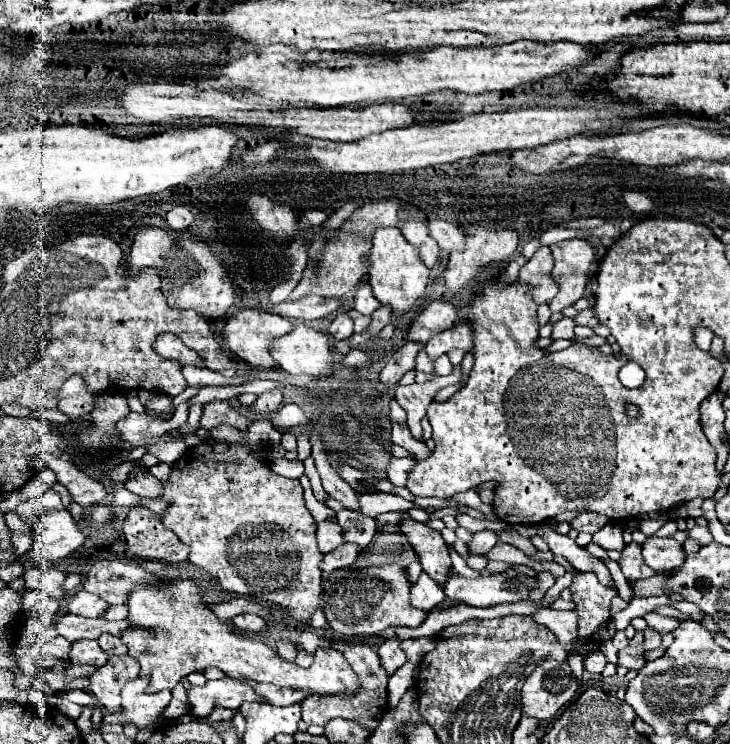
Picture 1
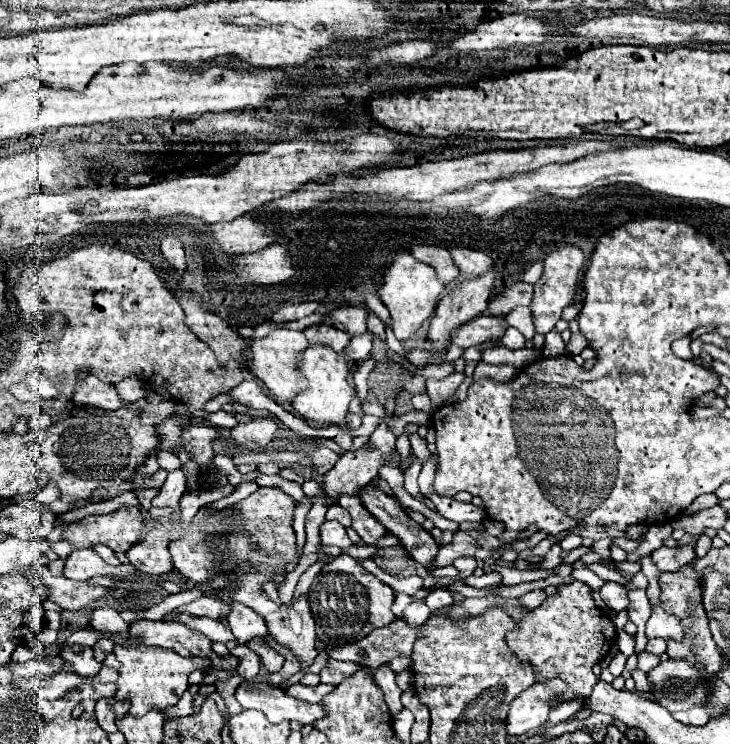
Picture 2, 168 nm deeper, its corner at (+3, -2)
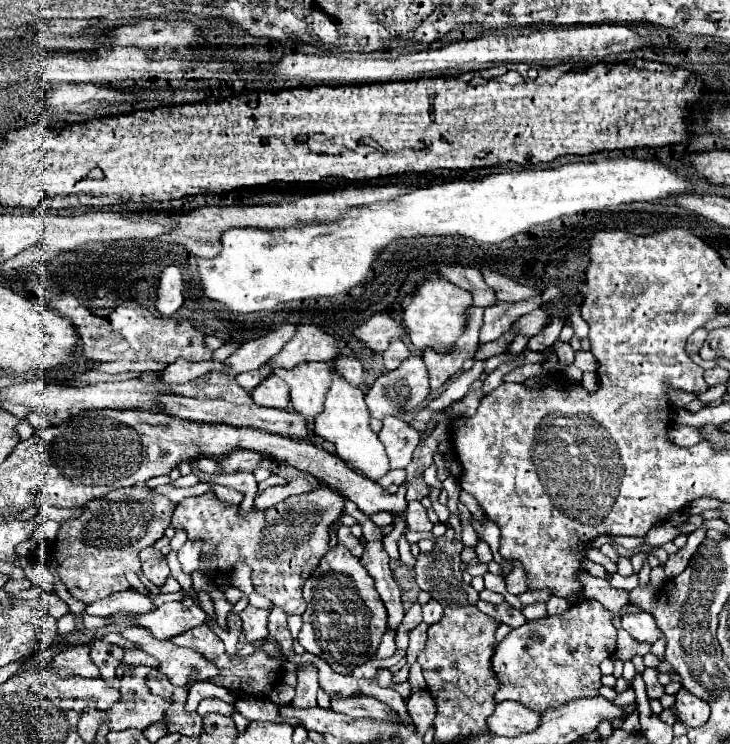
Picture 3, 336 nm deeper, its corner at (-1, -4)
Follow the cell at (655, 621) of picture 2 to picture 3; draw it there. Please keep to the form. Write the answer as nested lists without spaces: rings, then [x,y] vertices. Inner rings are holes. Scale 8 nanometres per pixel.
[[[619,629],[619,643],[617,643],[617,651],[615,651],[615,655],[617,655],[621,661],[631,659],[633,653],[645,655],[645,653],[648,653],[650,649],[651,644],[633,641],[631,635],[627,635],[625,629]]]

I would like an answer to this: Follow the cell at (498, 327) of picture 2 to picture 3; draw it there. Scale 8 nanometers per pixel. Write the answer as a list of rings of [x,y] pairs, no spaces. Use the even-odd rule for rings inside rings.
[[[535,309],[533,313],[527,313],[527,315],[519,317],[509,327],[509,333],[531,337],[531,335],[535,335],[535,331],[539,331],[539,327],[543,327],[543,319],[547,319],[547,313],[543,309]]]

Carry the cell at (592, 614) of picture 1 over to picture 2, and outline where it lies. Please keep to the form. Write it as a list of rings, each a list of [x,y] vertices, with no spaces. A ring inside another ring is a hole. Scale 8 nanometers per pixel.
[[[581,581],[559,587],[553,597],[547,597],[537,609],[529,611],[505,637],[517,659],[533,667],[535,681],[559,677],[567,683],[567,691],[557,695],[557,703],[573,701],[575,697],[587,699],[591,695],[593,685],[599,681],[591,667],[607,657],[615,639],[617,629],[611,617],[595,607],[591,589]]]

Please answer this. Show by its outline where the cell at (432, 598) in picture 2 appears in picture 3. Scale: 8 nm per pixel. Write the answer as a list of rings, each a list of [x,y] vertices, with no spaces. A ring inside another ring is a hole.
[[[431,599],[429,603],[423,605],[423,621],[425,621],[427,625],[437,623],[441,617],[443,617],[443,605],[441,605],[441,603],[437,603],[437,601]]]

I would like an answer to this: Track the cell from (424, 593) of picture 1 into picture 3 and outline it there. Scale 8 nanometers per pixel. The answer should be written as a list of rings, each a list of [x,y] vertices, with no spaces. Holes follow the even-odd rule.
[[[419,623],[415,629],[409,631],[409,649],[407,649],[407,663],[409,665],[417,659],[419,651],[423,649],[423,643],[427,641],[427,627],[429,627],[427,623]]]

